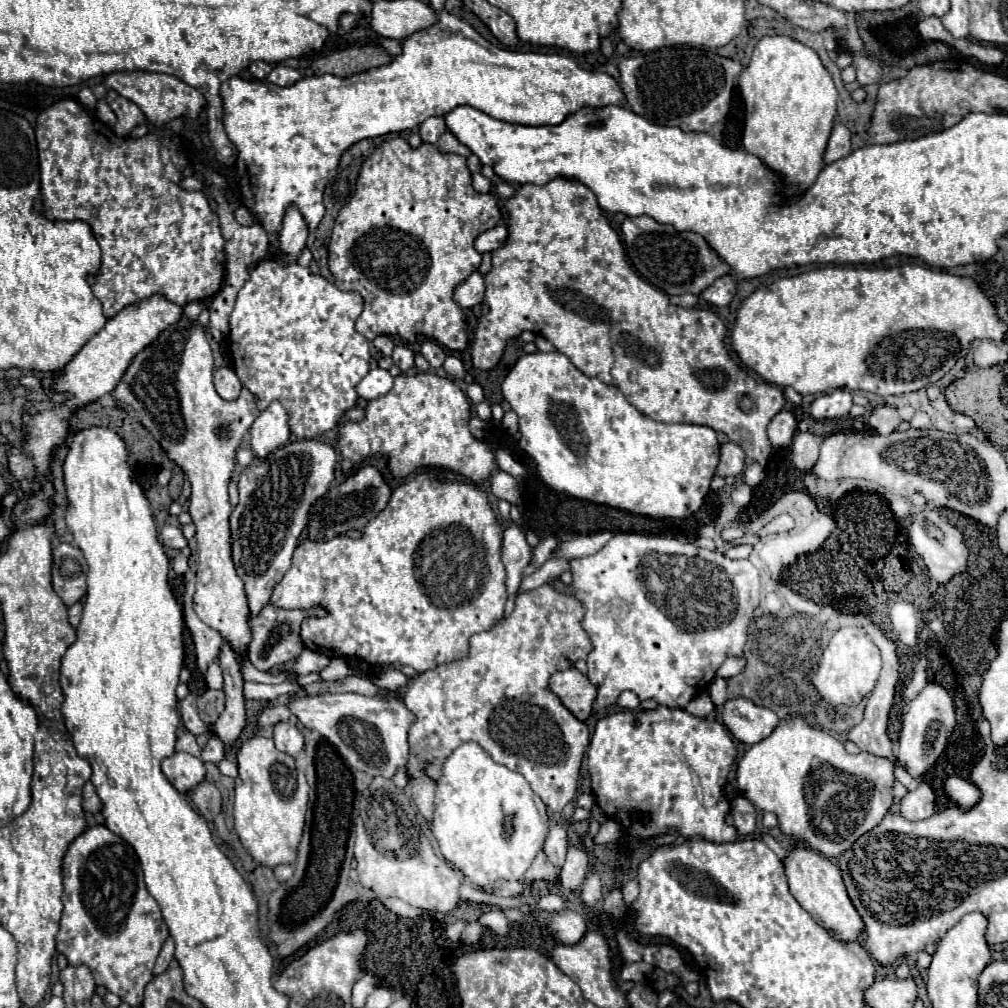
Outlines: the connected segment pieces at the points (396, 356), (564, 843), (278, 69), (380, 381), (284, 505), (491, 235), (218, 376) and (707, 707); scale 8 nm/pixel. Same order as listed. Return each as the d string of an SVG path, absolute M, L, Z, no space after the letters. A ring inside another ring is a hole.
M398 345L392 353L392 359L394 359L394 365L398 365L402 371L408 371L414 367L414 353L404 347L404 345Z
M556 821L550 827L550 833L546 837L544 843L544 853L546 857L556 865L562 867L564 859L566 859L566 847L568 847L568 831L566 831L566 823L564 821Z
M276 65L272 69L272 73L266 77L270 83L274 85L280 85L280 87L286 87L286 85L292 85L300 79L300 73L292 67L286 67L286 65Z
M374 367L368 371L368 375L356 385L356 391L362 399L370 401L370 399L378 399L378 397L384 397L390 389L392 389L392 383L394 383L394 377L386 371L386 369L380 369L380 367Z
M304 439L278 447L258 465L250 465L240 473L240 501L230 515L232 561L244 583L250 619L270 601L272 589L290 569L292 553L308 525L310 507L328 493L336 469L336 451L332 445Z
M496 225L494 229L488 229L484 233L480 233L474 241L474 249L478 253L486 253L486 251L494 251L498 249L504 241L506 241L506 235L508 235L508 229L506 225Z
M222 367L214 373L214 387L216 387L216 393L226 399L226 401L232 401L232 399L238 399L240 397L240 391L242 391L242 383L240 379L236 377L236 373L228 367Z
M700 695L700 697L696 697L696 699L692 699L686 707L684 707L688 713L692 713L692 715L700 715L700 717L708 717L710 713L712 713L712 709L714 709L714 705L712 705L712 701L708 699L708 695Z

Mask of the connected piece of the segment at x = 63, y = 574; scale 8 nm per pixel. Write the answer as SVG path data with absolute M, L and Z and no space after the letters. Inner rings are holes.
M60 543L54 547L52 561L52 587L66 607L78 603L86 595L86 571L88 565L78 547Z

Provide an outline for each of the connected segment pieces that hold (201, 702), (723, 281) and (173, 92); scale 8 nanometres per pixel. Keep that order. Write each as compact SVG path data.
M208 689L204 695L200 695L198 699L198 715L206 725L214 725L216 719L222 715L224 711L224 701L226 695L224 691L216 691L216 689Z
M724 275L716 279L706 291L702 291L702 297L716 307L724 307L732 301L734 293L736 293L736 279L732 279L730 275Z
M144 71L112 73L104 79L104 87L114 89L124 99L136 103L142 109L142 113L146 115L146 119L158 129L164 127L170 119L176 119L176 117L196 119L206 105L206 99L198 89L186 85L184 81L176 79L174 75L164 75L164 73L144 73Z

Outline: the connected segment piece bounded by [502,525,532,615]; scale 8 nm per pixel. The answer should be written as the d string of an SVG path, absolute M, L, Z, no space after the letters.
M510 525L504 531L504 541L502 541L502 563L508 571L508 601L506 601L506 615L514 609L514 599L518 593L518 587L522 583L522 571L532 559L532 549L524 537L524 531L516 525Z

